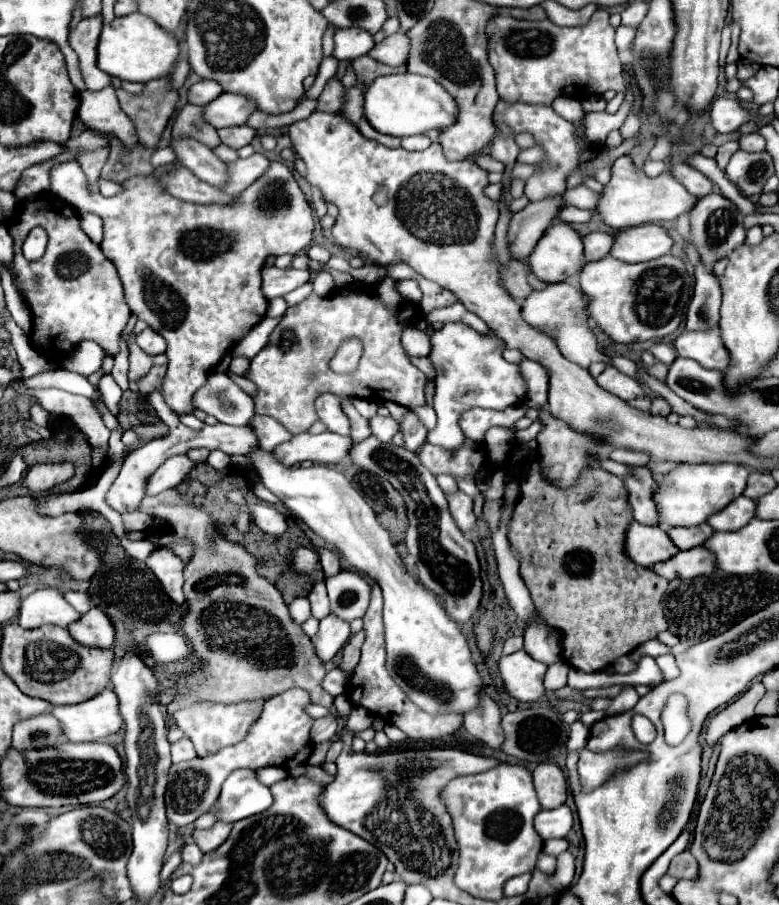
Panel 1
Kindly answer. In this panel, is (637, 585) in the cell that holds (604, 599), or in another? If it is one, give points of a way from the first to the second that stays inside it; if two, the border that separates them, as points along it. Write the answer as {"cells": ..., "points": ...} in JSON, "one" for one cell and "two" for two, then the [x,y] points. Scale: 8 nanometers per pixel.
{"cells":"one","points":[[633,596]]}

